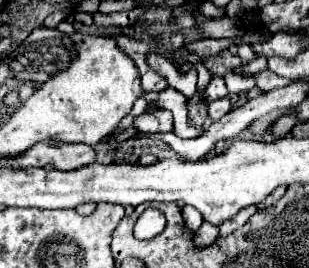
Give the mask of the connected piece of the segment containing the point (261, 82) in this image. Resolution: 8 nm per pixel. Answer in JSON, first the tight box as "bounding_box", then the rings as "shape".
{"bounding_box":[256,71,290,91],"shape":[[[262,71],[262,73],[258,73],[256,75],[256,85],[258,85],[258,89],[260,91],[272,91],[274,87],[284,87],[284,85],[288,85],[290,81],[288,79],[282,79],[282,77],[278,77],[276,73],[272,73],[272,71]]]}

